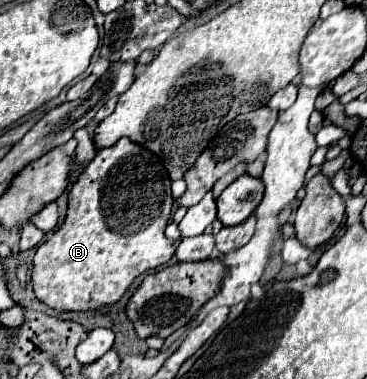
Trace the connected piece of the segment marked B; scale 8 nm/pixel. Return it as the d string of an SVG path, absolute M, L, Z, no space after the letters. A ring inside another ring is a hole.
M122 138L116 144L98 150L70 190L64 224L36 250L32 284L38 300L54 310L96 310L118 302L134 278L166 264L174 256L176 250L172 240L164 236L170 210L170 176L156 154L130 138Z

